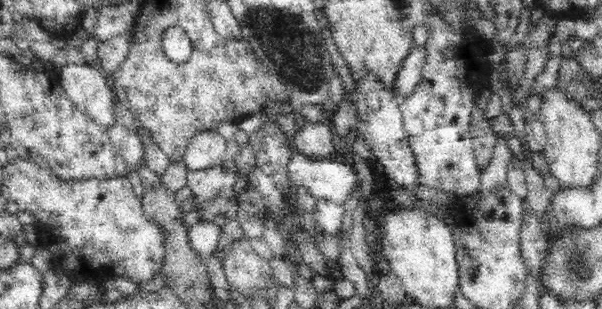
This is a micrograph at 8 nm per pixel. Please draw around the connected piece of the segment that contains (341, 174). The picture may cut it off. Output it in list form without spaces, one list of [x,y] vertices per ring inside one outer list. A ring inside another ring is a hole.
[[[294,138],[287,140],[288,147],[290,147],[290,161],[287,165],[287,172],[292,185],[306,187],[315,200],[324,199],[339,205],[344,204],[350,198],[350,194],[354,192],[356,182],[358,182],[355,168],[344,161],[335,161],[332,157],[311,158],[304,156],[295,148]]]

